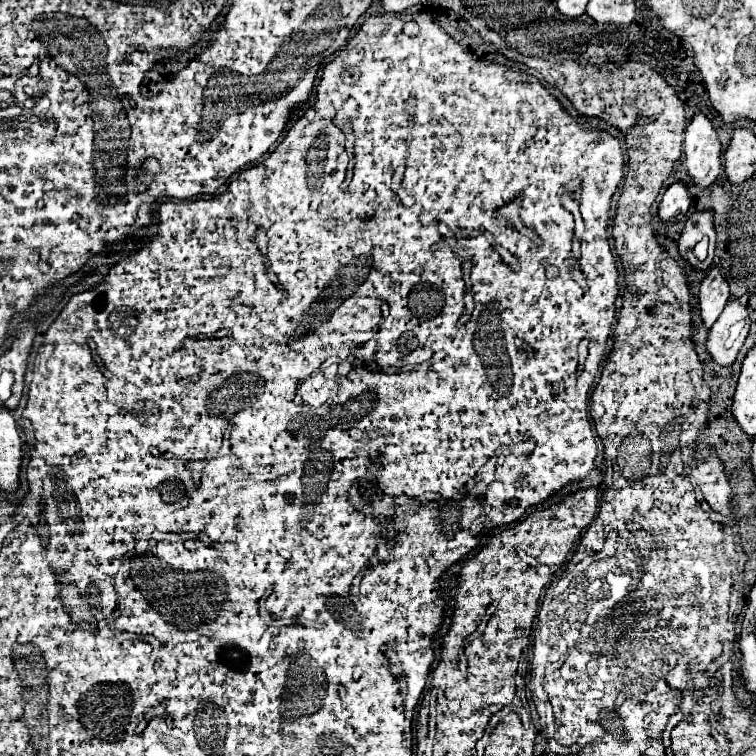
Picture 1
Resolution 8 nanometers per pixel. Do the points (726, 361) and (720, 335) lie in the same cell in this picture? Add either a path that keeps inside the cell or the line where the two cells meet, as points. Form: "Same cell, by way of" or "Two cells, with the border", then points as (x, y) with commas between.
Same cell, by way of (724, 358)

